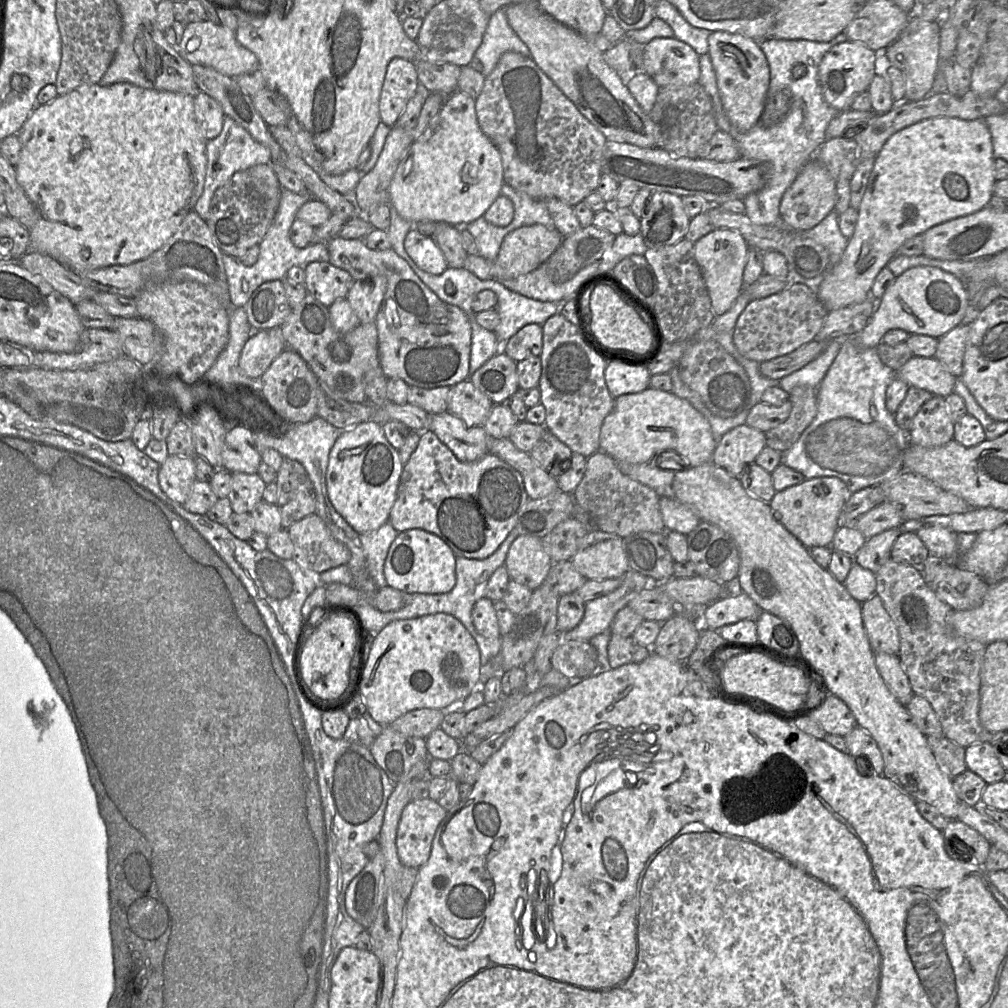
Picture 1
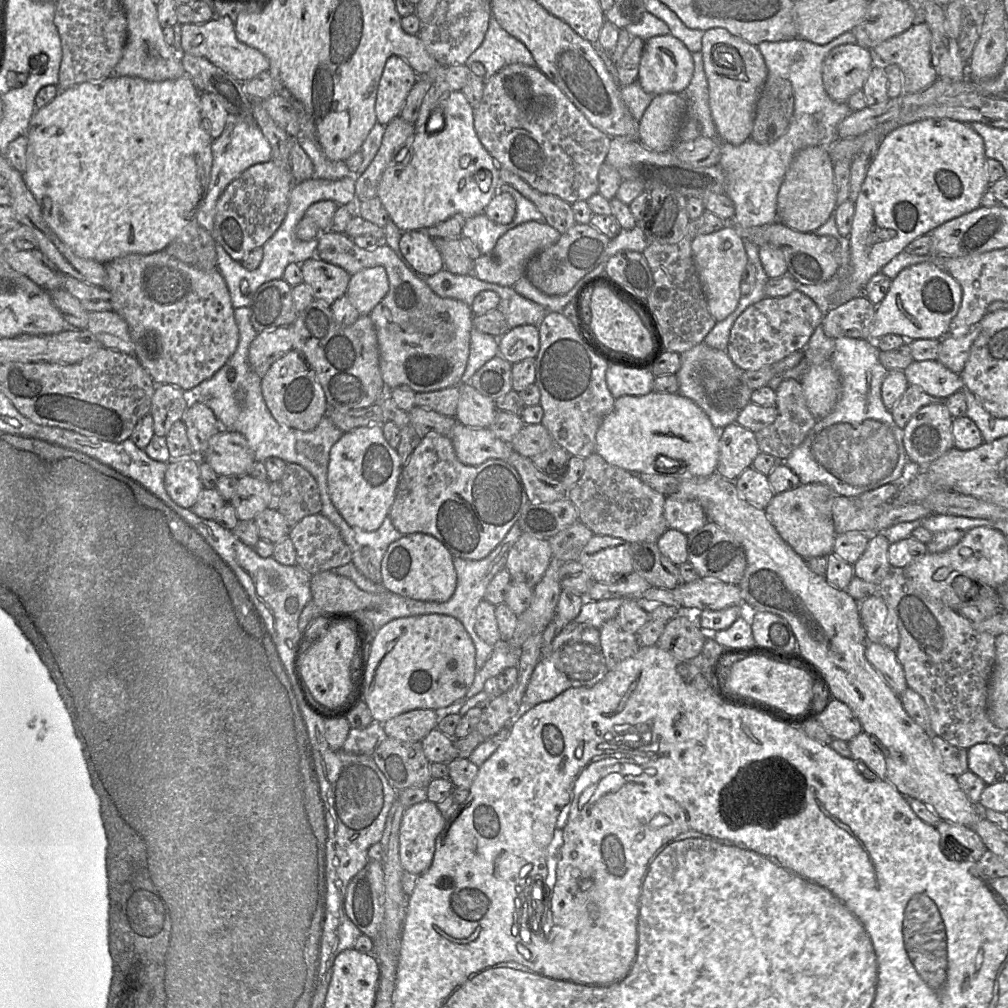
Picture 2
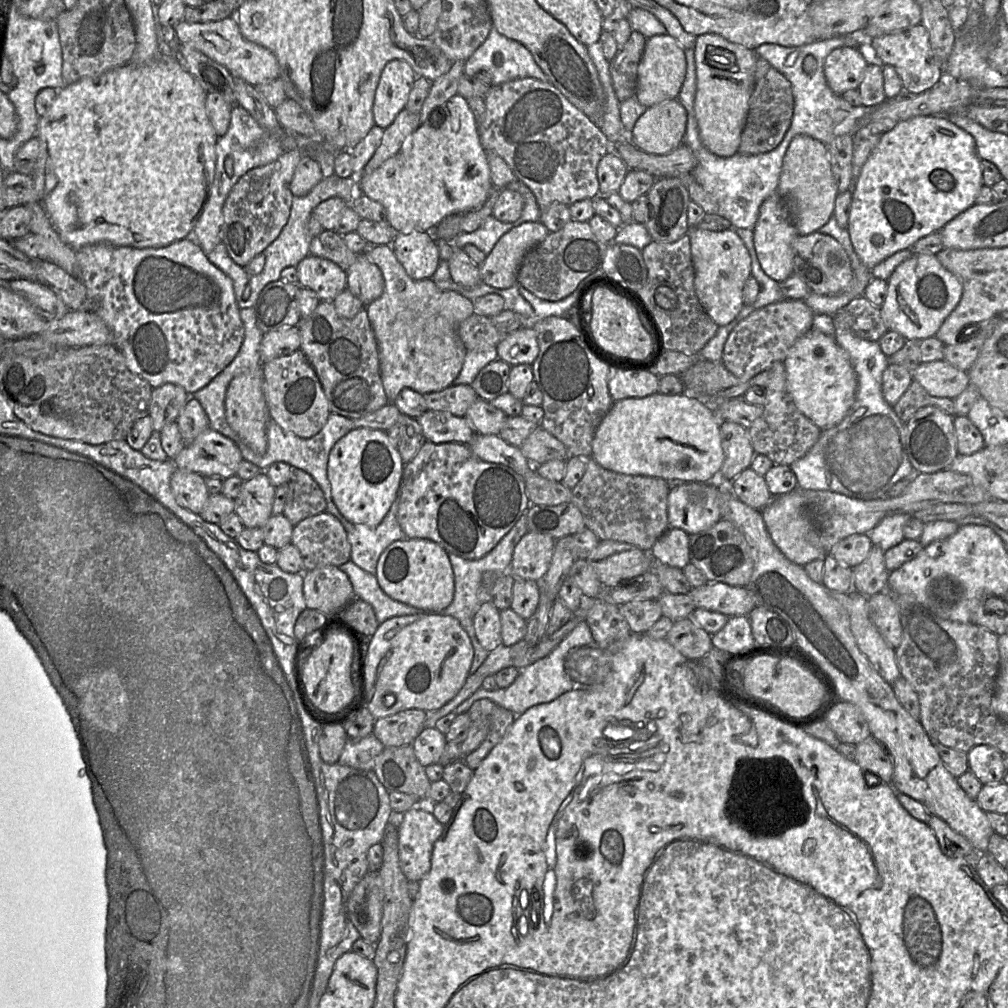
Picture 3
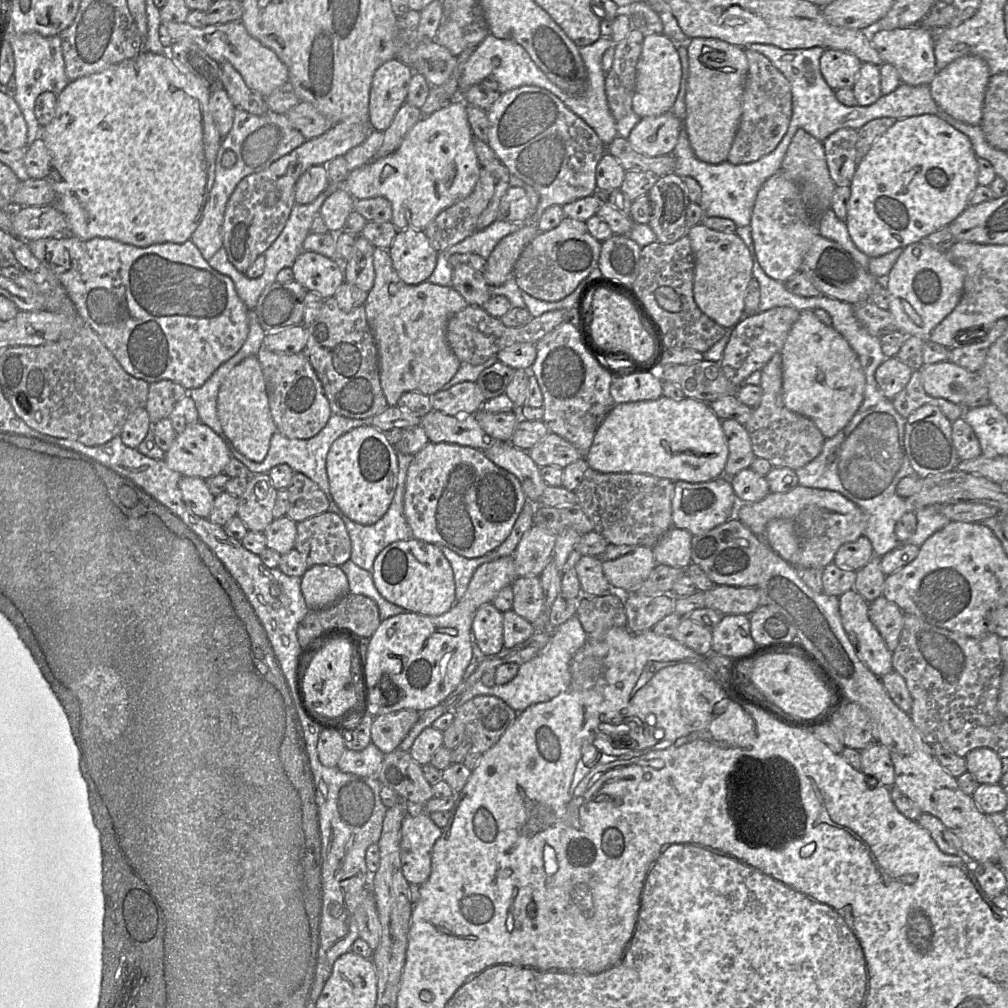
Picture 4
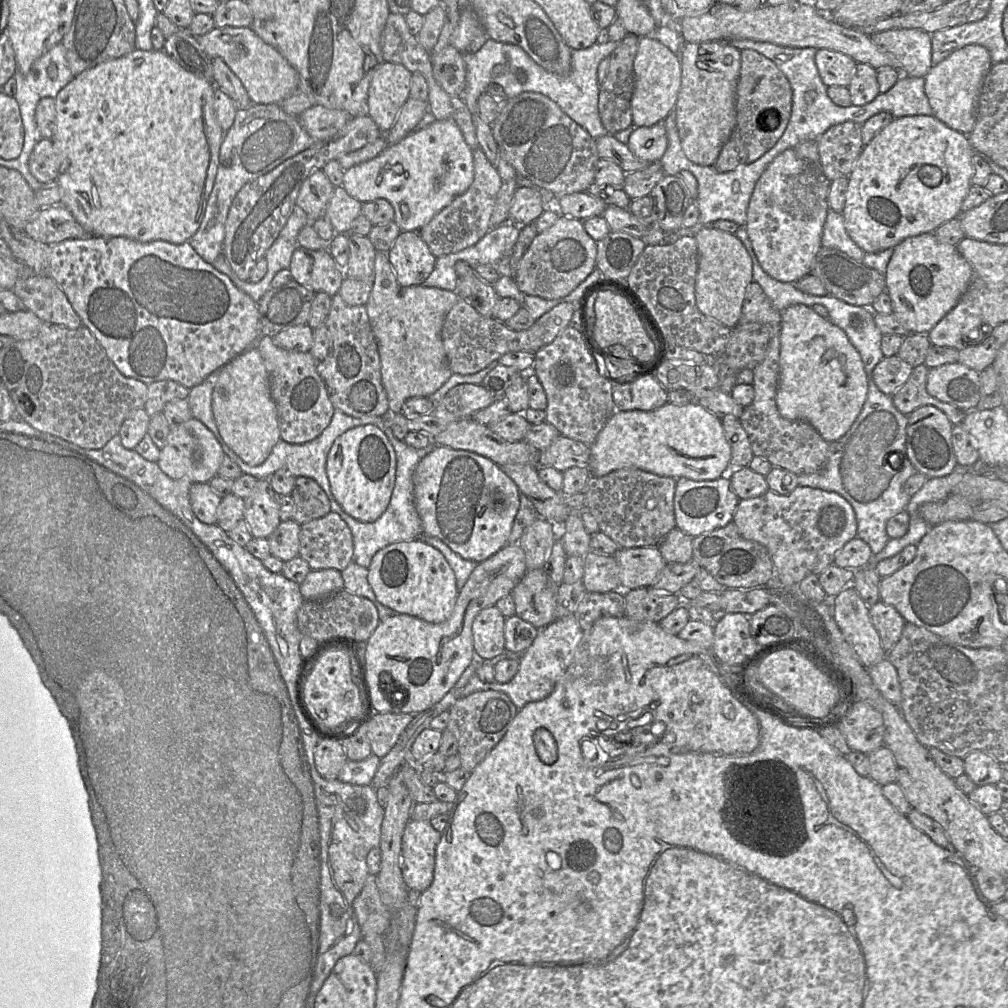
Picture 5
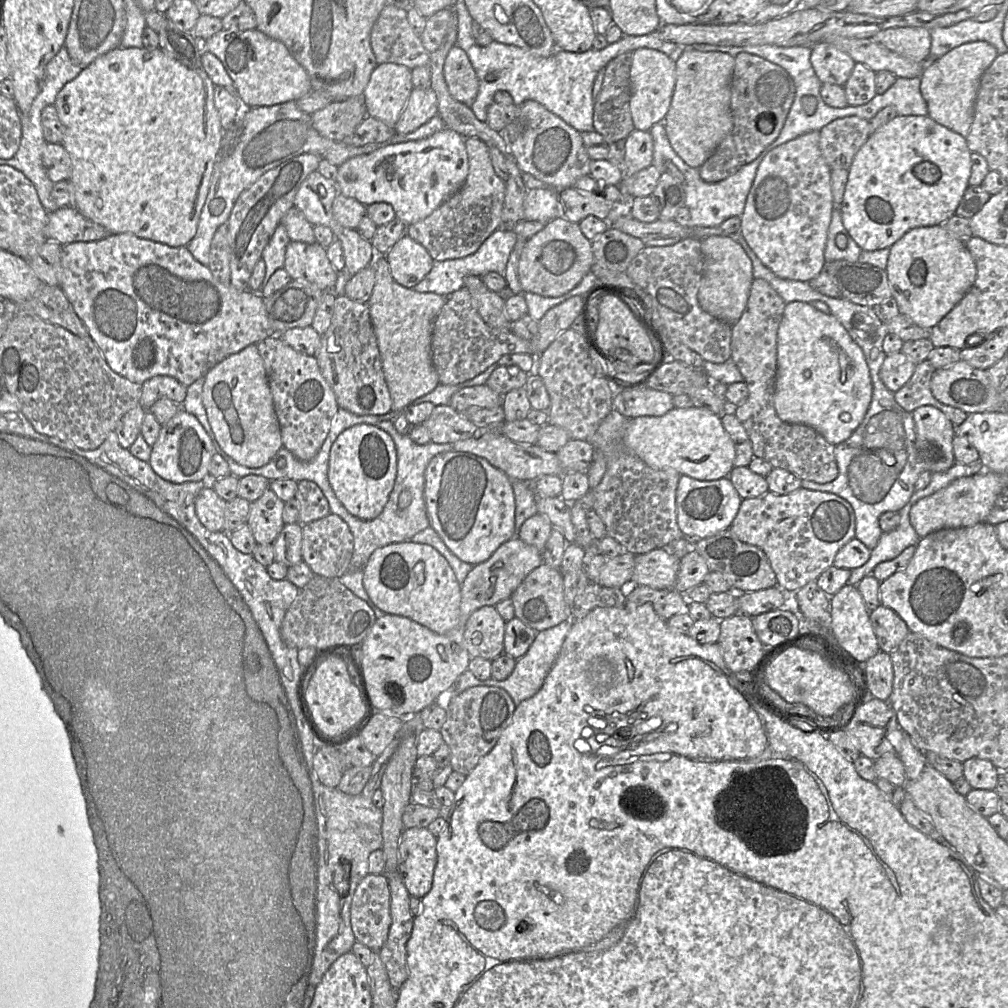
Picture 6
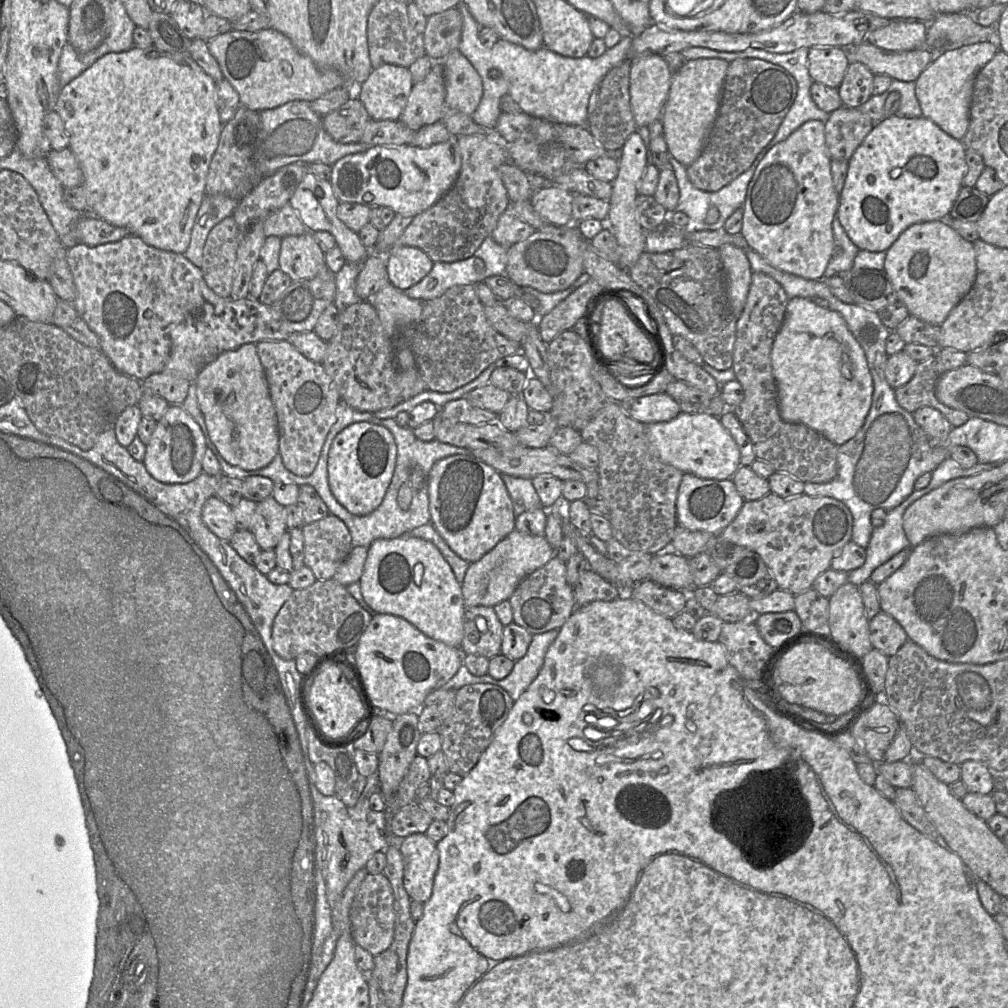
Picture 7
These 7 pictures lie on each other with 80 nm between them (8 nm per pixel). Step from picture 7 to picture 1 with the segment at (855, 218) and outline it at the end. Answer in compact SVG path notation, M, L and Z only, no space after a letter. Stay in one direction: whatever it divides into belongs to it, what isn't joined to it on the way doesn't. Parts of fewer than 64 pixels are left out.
M947 116L932 117L909 125L891 135L875 157L874 166L858 208L858 218L854 233L852 237L848 239L847 246L840 261L834 267L827 269L826 272L823 273L824 279L819 286L817 297L826 310L828 312L838 310L846 306L861 303L868 297L871 297L870 290L877 274L888 264L892 257L896 255L896 251L905 240L915 235L922 234L935 225L974 213L987 206L993 195L993 186L996 181L994 177L994 160L991 134L989 128L985 124L984 118L964 120Z

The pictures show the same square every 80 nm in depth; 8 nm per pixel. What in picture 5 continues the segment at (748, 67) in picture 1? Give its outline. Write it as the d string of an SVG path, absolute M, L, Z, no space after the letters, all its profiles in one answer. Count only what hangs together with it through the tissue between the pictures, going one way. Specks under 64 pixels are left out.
M727 42L685 43L679 53L681 85L674 107L677 130L686 157L700 166L713 166L736 126L736 85L740 50Z

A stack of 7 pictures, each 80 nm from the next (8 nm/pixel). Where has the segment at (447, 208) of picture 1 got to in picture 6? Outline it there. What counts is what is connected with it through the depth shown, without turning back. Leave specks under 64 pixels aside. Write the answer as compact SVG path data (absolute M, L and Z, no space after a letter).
M445 128L421 140L388 142L372 153L347 160L338 167L336 185L341 194L365 206L389 203L396 217L411 225L428 217L455 194L463 186L468 173L465 138Z

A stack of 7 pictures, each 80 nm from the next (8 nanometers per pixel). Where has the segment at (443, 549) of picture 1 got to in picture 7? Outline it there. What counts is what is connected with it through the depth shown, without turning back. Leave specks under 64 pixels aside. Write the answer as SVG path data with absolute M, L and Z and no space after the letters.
M410 534L375 540L368 548L359 583L363 599L378 614L401 617L427 637L460 648L466 610L461 584L441 552L430 541Z

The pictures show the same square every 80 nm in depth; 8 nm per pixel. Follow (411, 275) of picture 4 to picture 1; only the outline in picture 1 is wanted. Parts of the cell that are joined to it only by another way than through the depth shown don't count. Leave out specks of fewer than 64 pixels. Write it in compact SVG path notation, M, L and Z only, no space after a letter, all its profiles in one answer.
M415 227L407 233L404 248L416 265L427 273L439 275L448 268L447 261L434 239L425 236Z

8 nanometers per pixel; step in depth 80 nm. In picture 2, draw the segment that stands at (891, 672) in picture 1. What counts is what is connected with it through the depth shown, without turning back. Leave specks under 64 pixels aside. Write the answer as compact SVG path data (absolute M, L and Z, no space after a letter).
M866 639L865 657L898 696L908 688L903 667L894 650Z

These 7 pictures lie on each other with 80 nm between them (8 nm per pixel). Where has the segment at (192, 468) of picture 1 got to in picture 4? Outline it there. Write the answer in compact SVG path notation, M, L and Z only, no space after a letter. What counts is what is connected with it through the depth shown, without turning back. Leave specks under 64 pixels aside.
M182 476L179 488L185 504L196 515L208 518L215 496L210 492L206 480L199 477Z

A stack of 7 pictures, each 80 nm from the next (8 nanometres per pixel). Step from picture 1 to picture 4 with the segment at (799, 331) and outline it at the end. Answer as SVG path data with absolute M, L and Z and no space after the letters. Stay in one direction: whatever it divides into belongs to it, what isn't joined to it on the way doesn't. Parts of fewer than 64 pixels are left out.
M775 307L764 312L741 319L733 328L729 341L724 349L721 368L726 378L740 387L754 371L761 370L773 357L780 353L786 338L799 318L800 311L790 307Z

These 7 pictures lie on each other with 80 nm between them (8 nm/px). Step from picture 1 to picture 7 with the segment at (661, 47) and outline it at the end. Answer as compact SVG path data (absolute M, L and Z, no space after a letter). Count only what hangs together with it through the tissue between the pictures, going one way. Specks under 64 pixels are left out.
M650 54L630 60L632 113L637 127L648 126L661 120L673 74L661 55Z

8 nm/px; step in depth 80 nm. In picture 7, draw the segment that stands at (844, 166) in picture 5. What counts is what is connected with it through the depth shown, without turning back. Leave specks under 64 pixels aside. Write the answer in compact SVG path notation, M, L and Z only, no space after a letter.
M842 105L832 111L825 122L825 143L830 158L849 161L874 124L872 118L857 107Z

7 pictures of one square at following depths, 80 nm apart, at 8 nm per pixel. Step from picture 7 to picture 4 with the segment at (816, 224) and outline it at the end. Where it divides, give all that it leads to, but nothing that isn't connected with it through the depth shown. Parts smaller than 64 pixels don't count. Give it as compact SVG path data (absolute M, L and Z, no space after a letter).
M782 170L769 177L760 188L752 210L751 236L758 262L763 271L772 279L785 283L794 274L800 272L805 254L818 233L817 220L807 211L799 185L787 179Z

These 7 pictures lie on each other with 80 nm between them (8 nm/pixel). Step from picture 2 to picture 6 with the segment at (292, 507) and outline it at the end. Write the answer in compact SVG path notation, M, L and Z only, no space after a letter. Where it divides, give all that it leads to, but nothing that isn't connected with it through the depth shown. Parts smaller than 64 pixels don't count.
M309 480L297 483L295 499L299 503L299 523L307 524L327 516L329 503L319 486Z

